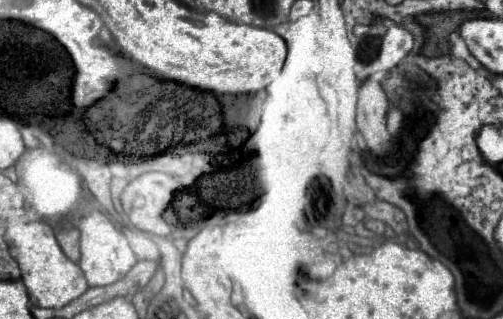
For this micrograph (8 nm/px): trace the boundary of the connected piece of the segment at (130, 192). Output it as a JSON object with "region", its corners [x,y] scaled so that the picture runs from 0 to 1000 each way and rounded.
{"region":[[[296,539],[296,545],[284,545],[276,558],[268,558],[264,571],[256,571],[256,583],[245,596],[241,608],[241,639],[245,639],[245,658],[256,683],[256,696],[280,721],[280,727],[292,727],[292,734],[308,734],[308,740],[332,740],[340,727],[340,708],[324,690],[324,665],[340,646],[344,621],[352,602],[368,596],[372,583],[364,583],[348,552],[340,545],[324,545],[324,539]]]}

